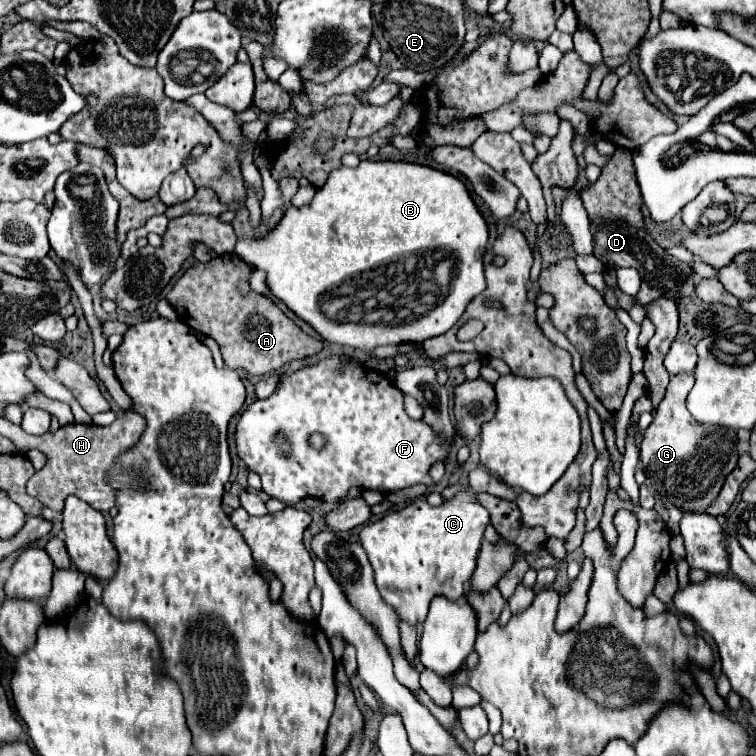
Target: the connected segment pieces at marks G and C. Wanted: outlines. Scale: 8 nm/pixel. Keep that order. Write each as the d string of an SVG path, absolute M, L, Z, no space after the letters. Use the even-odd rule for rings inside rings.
M692 374L670 378L664 400L654 410L654 420L642 430L640 460L644 474L656 494L676 504L684 512L704 512L718 496L726 476L738 462L736 432L724 426L700 424L686 408L686 396L694 386Z
M462 490L440 506L430 506L426 500L414 500L410 506L364 526L360 532L360 544L374 568L380 596L404 622L420 628L434 596L446 596L452 600L464 596L464 586L474 572L488 524L490 514L480 506L476 494Z

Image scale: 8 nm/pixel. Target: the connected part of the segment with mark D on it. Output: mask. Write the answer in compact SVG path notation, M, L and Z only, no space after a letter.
M602 222L602 224L590 224L590 232L594 236L594 256L610 268L622 268L630 266L636 268L642 276L642 286L640 292L634 296L634 306L628 310L630 318L634 322L642 322L644 312L642 306L664 296L664 298L682 298L682 296L694 296L694 272L686 262L680 262L672 256L668 256L662 246L654 242L654 238L640 230L630 226L628 222Z

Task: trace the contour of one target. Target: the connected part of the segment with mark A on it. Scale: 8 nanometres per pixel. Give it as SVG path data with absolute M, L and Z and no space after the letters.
M224 254L224 256L216 256L210 262L194 262L182 276L180 280L174 284L174 288L168 292L166 300L176 308L180 320L190 326L192 330L210 336L218 342L222 358L226 362L228 368L232 370L246 370L248 374L260 376L260 374L268 374L274 372L278 368L282 368L284 364L298 360L298 358L306 358L312 354L318 354L322 350L322 342L304 334L282 310L278 310L274 306L274 302L262 294L256 294L250 286L248 286L248 276L252 274L252 270L248 268L246 262L242 262L236 254Z

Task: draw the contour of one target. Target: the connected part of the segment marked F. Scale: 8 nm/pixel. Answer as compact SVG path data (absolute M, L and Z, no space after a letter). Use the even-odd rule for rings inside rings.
M330 356L330 358L324 358L320 362L316 362L314 366L306 366L290 376L282 376L280 382L276 384L272 396L268 396L266 400L256 400L252 402L240 416L238 424L236 424L236 432L234 432L234 438L236 438L236 452L238 452L238 458L246 464L246 468L250 472L256 472L262 480L262 492L266 492L270 498L276 498L284 504L298 504L300 500L312 496L312 498L320 498L324 502L330 502L330 504L338 504L340 498L344 498L348 494L350 488L360 488L360 490L376 490L376 492L396 492L396 490L402 490L402 488L408 488L408 486L414 486L414 484L426 484L426 486L432 486L432 478L430 478L430 468L434 462L446 462L448 456L450 456L450 448L452 448L452 442L454 438L444 438L440 434L436 434L426 422L416 422L412 420L406 410L404 410L404 394L402 390L398 390L388 378L386 374L382 372L376 372L376 370L370 370L366 368L362 362L358 362L356 358L348 358L348 360L342 360L342 356ZM312 434L322 434L326 438L326 446L316 450L310 446L310 436Z

